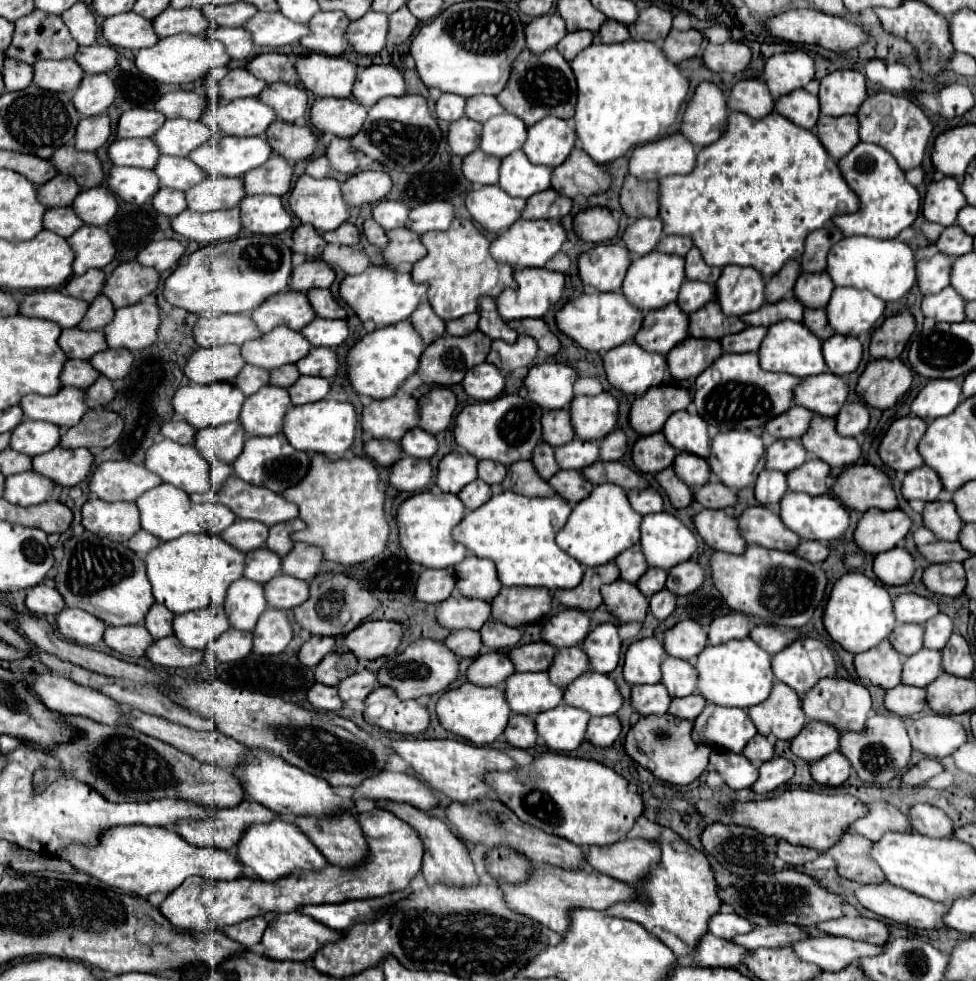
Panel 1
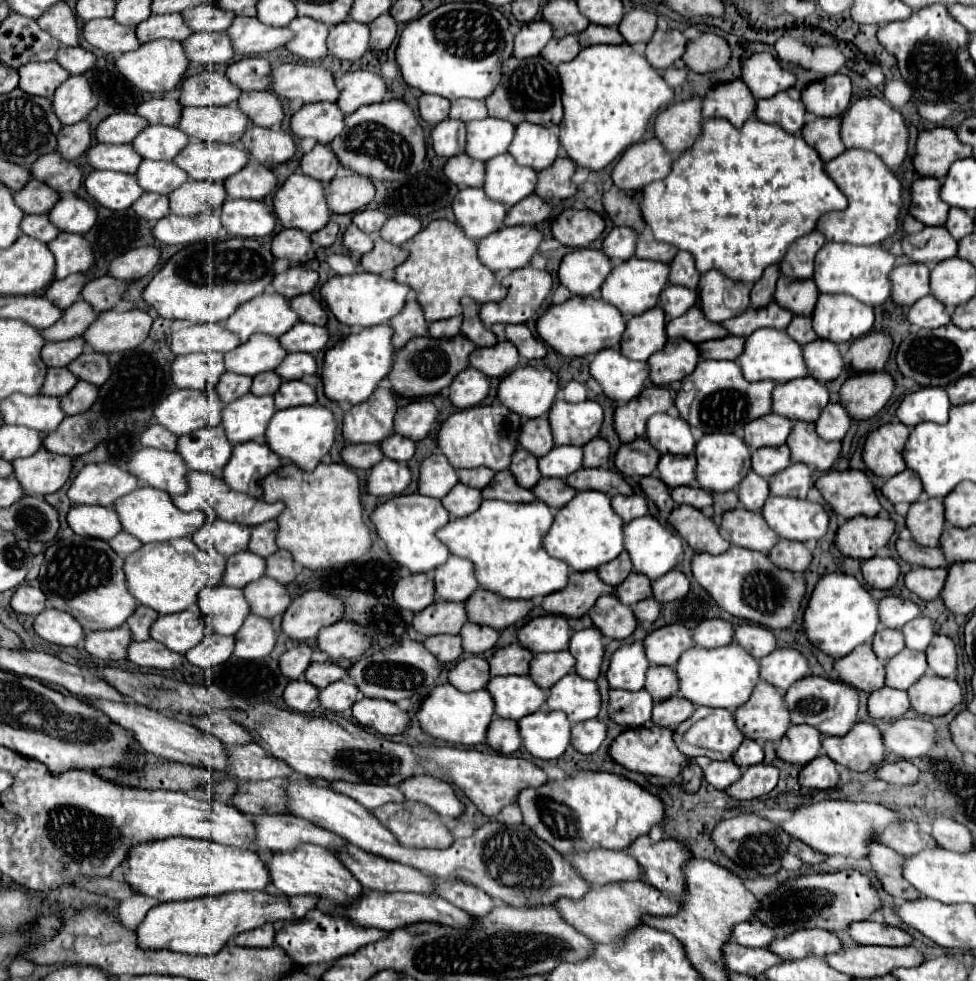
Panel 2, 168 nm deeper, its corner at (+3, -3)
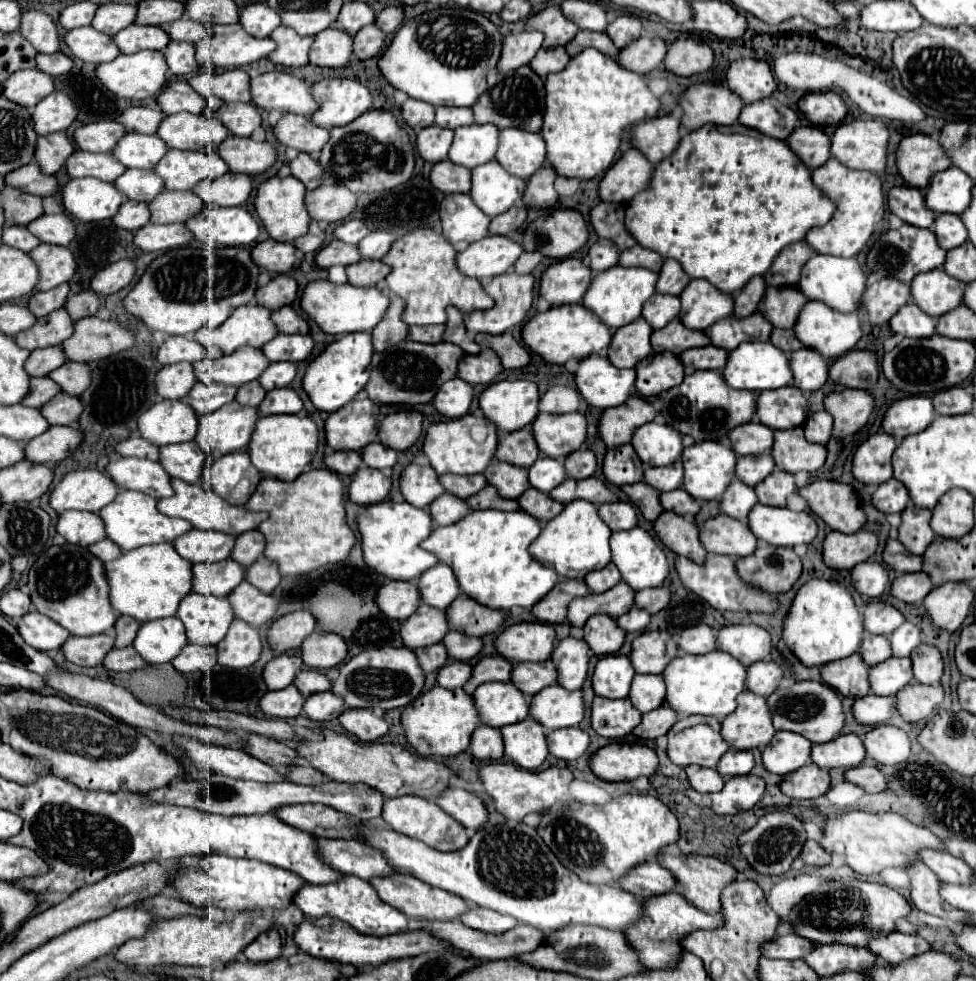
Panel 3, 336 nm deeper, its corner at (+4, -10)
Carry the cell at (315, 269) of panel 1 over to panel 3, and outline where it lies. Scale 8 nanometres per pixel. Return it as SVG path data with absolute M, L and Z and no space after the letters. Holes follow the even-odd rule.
M278 275L268 285L256 291L256 301L274 311L284 305L292 305L296 293L298 293L298 283L288 275Z

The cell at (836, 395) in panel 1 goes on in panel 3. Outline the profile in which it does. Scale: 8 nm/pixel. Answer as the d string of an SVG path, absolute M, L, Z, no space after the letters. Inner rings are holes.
M792 385L758 395L758 419L776 431L802 427L808 415L810 403L806 395Z

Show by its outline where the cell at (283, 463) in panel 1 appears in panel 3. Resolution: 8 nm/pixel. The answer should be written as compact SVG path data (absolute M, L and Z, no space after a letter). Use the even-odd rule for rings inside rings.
M236 451L214 459L210 468L209 485L202 481L201 485L206 490L216 491L222 499L232 501L232 491L244 477L248 477L254 487L262 479L250 461L250 455L246 451Z

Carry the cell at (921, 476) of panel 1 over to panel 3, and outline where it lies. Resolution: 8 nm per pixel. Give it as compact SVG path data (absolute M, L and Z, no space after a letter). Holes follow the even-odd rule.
M890 479L874 491L872 503L882 513L900 513L910 503L910 495L904 483L900 483L898 479Z

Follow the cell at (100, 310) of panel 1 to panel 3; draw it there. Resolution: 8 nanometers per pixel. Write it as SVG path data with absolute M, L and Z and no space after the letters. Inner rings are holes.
M66 309L52 311L48 317L38 319L38 323L32 329L26 329L18 333L14 339L20 347L26 347L30 351L50 347L50 345L60 345L72 335L74 321Z

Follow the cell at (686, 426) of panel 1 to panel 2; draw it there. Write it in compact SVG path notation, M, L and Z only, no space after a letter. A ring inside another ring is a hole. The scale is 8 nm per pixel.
M653 414L647 422L645 438L649 438L649 444L659 454L691 454L695 450L695 438L689 424L669 414Z

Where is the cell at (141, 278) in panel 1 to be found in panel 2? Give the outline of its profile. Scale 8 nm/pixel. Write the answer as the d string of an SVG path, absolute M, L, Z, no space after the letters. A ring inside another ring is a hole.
M101 276L101 278L87 282L81 296L87 304L91 304L93 310L105 312L105 310L111 310L121 300L125 290L127 290L127 282L121 282L109 276Z

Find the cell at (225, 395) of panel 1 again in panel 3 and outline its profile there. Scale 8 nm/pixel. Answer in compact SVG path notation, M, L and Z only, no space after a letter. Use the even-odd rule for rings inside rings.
M162 401L138 419L140 435L156 445L184 443L196 437L198 415L184 401Z

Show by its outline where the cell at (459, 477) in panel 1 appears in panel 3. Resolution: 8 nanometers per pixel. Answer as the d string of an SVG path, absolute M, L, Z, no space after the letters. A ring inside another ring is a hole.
M408 465L402 471L400 491L404 499L416 507L428 507L436 497L446 493L440 487L438 473L430 465Z

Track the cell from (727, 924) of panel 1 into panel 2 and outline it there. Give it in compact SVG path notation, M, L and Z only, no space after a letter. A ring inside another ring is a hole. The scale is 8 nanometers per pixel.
M759 920L741 922L733 928L733 934L731 934L731 940L739 942L741 946L749 946L749 948L765 948L765 946L769 946L769 942L773 942L777 938L779 936L775 934L775 930L765 926Z

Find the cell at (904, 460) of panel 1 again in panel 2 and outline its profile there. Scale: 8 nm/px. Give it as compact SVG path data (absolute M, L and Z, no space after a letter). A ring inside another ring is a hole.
M897 422L885 424L873 430L863 446L863 462L875 474L883 478L891 478L905 470L903 462L903 446L909 438L911 430Z

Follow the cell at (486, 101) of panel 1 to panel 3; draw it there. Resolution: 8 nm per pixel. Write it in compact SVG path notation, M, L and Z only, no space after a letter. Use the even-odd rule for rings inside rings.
M436 107L436 125L440 127L456 129L472 123L474 123L474 113L470 107Z

